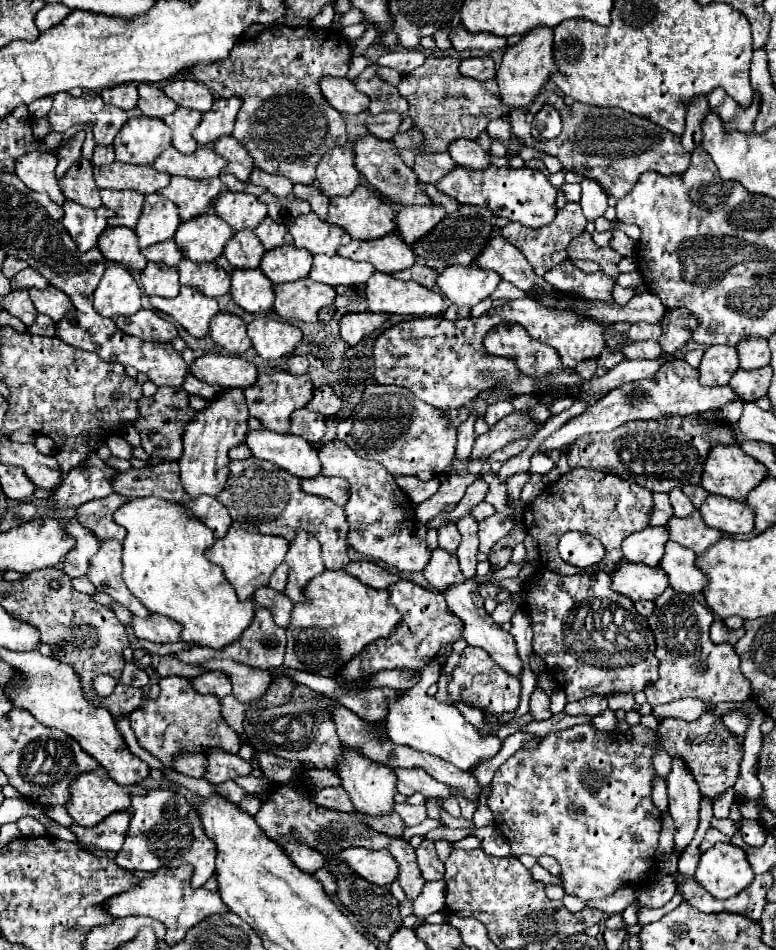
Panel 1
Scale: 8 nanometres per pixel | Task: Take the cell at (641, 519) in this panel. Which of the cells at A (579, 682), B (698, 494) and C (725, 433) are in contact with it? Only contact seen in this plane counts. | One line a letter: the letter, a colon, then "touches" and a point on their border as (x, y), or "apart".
A: touches (560, 573)
B: apart
C: touches (615, 475)

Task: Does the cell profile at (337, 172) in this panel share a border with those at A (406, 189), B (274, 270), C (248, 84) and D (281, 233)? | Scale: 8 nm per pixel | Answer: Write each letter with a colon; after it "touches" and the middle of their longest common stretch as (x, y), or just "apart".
A: touches (356, 167)
B: apart
C: touches (322, 157)
D: apart

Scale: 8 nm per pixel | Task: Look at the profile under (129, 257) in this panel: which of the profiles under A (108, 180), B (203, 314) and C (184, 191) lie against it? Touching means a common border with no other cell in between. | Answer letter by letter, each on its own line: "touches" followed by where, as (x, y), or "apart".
A: apart
B: apart
C: apart

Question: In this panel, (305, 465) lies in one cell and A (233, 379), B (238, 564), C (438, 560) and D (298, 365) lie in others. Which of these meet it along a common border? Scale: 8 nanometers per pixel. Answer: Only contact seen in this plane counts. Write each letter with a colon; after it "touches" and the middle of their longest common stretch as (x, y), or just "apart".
A: apart
B: apart
C: apart
D: apart

